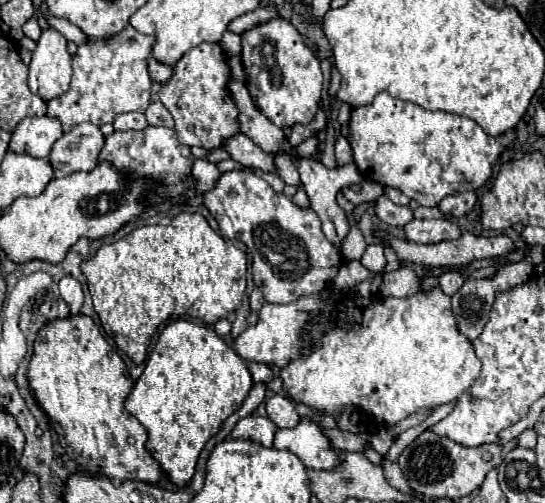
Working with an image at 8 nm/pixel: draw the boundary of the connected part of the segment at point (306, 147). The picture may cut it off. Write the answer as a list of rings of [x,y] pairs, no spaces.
[[[312,136],[308,140],[304,140],[300,146],[298,146],[298,152],[302,156],[314,156],[318,154],[318,136]]]

